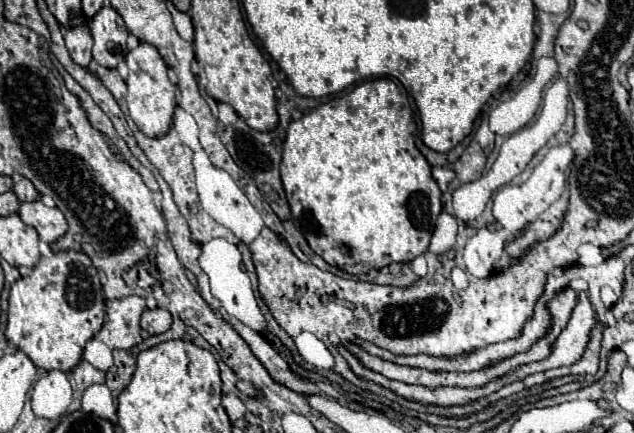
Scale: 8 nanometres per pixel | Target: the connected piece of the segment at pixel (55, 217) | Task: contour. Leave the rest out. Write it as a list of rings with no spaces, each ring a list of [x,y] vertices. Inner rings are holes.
[[[40,200],[22,202],[18,214],[24,224],[30,224],[38,230],[40,240],[44,240],[46,244],[60,240],[68,230],[68,222],[66,222],[64,214],[58,208],[44,206]]]

